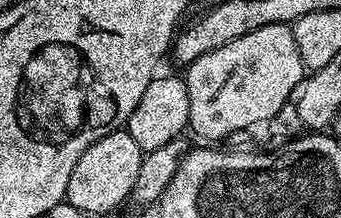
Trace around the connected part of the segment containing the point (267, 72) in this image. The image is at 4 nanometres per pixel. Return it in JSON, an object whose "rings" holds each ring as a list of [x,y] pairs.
{"rings":[[[289,23],[264,25],[264,29],[252,29],[252,33],[244,33],[244,37],[236,37],[236,41],[228,41],[228,45],[220,45],[220,49],[212,49],[212,53],[204,53],[204,57],[196,57],[185,68],[184,78],[188,89],[189,130],[199,135],[199,140],[226,139],[237,131],[246,131],[257,123],[265,124],[290,99],[290,95],[302,84],[304,68],[300,49],[296,49],[296,37],[293,26]]]}

